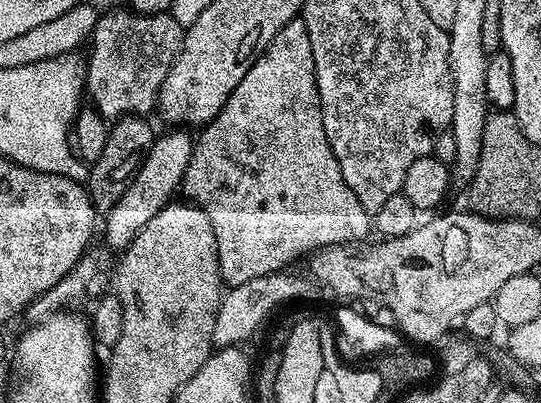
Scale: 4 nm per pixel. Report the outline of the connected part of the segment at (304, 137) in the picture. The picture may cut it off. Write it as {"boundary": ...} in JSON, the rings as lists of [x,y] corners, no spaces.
{"boundary":[[[300,18],[287,22],[275,38],[265,47],[265,52],[243,74],[243,82],[231,90],[231,98],[223,106],[223,110],[214,120],[209,121],[196,133],[193,141],[193,153],[191,162],[187,162],[187,172],[181,179],[180,191],[186,192],[188,199],[197,207],[202,208],[211,218],[211,230],[215,230],[215,242],[217,243],[217,261],[221,271],[221,279],[226,285],[236,286],[243,282],[251,282],[251,278],[263,278],[270,276],[272,272],[280,272],[288,269],[292,260],[308,257],[319,248],[330,248],[332,244],[352,244],[366,239],[371,232],[371,214],[359,206],[359,198],[351,192],[351,186],[343,182],[343,170],[339,170],[339,162],[331,150],[331,142],[327,142],[327,130],[323,130],[323,118],[321,117],[321,99],[317,89],[315,78],[315,54],[311,54],[311,38],[307,34],[307,26]]]}

